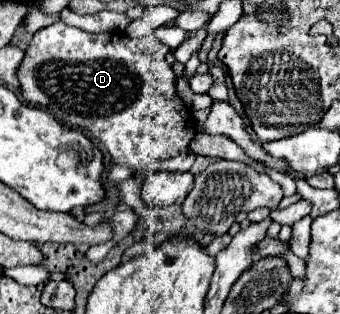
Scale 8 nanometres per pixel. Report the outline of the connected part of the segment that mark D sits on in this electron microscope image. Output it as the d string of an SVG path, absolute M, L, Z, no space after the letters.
M56 22L48 28L38 30L26 48L26 58L18 68L22 96L26 102L54 114L54 118L62 124L80 128L92 138L98 138L112 154L114 164L134 168L136 174L144 180L152 162L178 156L180 150L186 148L196 134L192 114L176 94L176 76L172 72L172 66L166 62L168 50L170 48L154 36L130 38L118 32L88 34L80 28Z

